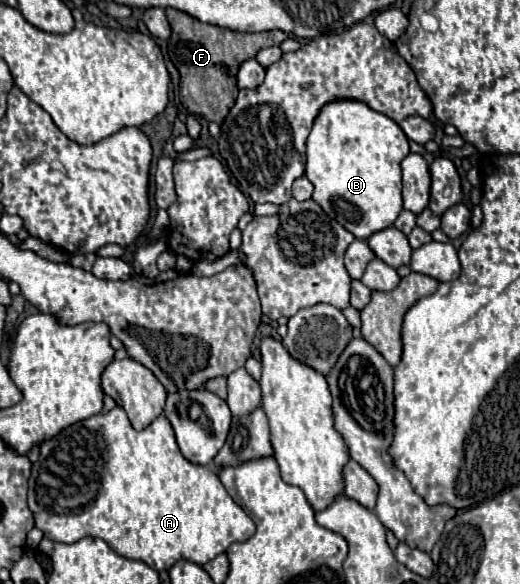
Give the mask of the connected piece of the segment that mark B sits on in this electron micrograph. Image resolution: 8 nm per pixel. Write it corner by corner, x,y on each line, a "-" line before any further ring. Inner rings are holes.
335,99
321,107
305,151
305,177
315,185
313,201
335,221
339,221
357,239
369,239
375,231
391,227
403,209
401,199
401,161
409,155
409,141
401,127
387,115
371,109
357,99

